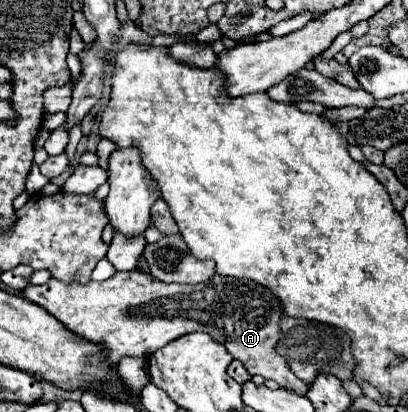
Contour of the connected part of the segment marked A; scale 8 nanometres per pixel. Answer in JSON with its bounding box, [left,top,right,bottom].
[23,269,309,395]

